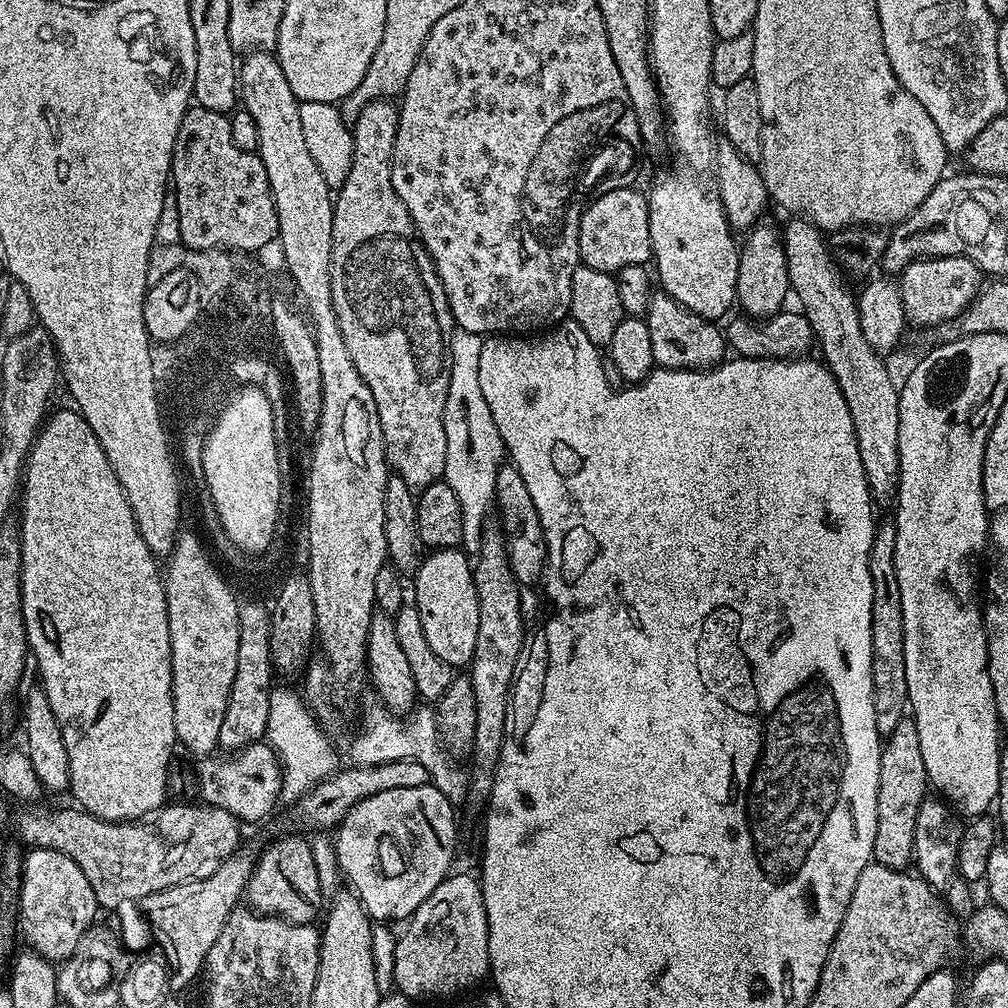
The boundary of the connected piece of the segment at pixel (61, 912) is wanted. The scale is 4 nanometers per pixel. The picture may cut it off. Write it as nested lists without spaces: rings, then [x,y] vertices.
[[[32,848],[29,856],[22,860],[22,875],[20,878],[20,891],[18,893],[18,909],[20,908],[20,920],[18,916],[18,932],[29,949],[37,952],[42,958],[53,962],[63,962],[70,959],[74,950],[78,950],[78,942],[86,934],[86,930],[93,927],[92,920],[98,913],[98,905],[94,898],[94,890],[90,890],[90,882],[86,882],[86,874],[78,870],[78,866],[66,854],[62,854],[53,848]]]

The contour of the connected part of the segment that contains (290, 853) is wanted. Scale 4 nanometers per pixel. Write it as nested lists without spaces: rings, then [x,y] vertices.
[[[284,836],[281,840],[276,840],[272,845],[269,846],[268,849],[261,851],[259,853],[256,868],[252,871],[252,876],[248,879],[248,886],[246,889],[246,900],[249,905],[255,911],[266,915],[266,916],[279,916],[281,920],[288,920],[292,924],[312,924],[315,921],[315,916],[322,912],[322,904],[320,908],[320,899],[322,899],[322,893],[320,891],[320,883],[318,882],[318,866],[314,866],[314,854],[312,853],[311,843],[307,839],[303,840],[300,836]]]

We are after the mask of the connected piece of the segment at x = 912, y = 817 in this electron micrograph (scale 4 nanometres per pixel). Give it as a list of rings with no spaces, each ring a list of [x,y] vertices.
[[[905,718],[894,726],[894,734],[890,734],[880,750],[880,773],[878,774],[878,826],[874,834],[874,850],[872,860],[891,868],[907,869],[913,863],[914,822],[918,822],[918,806],[929,795],[930,785],[926,774],[926,765],[922,763],[922,746],[918,742],[918,726],[915,720]]]

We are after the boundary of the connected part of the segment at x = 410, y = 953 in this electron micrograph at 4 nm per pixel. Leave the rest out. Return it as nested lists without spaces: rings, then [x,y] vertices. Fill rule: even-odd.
[[[449,875],[420,910],[410,917],[404,934],[399,935],[395,946],[394,970],[392,971],[395,989],[408,999],[422,1000],[432,996],[448,996],[466,990],[478,983],[489,973],[489,932],[486,922],[485,902],[479,881],[472,875]]]

